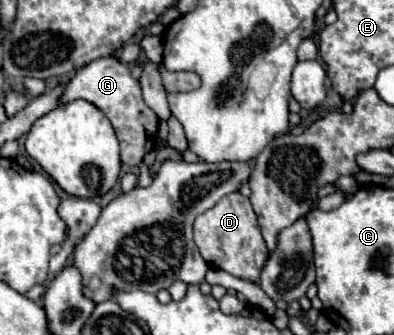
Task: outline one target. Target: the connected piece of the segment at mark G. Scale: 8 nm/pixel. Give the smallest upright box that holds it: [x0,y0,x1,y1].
[59,57,159,167]

